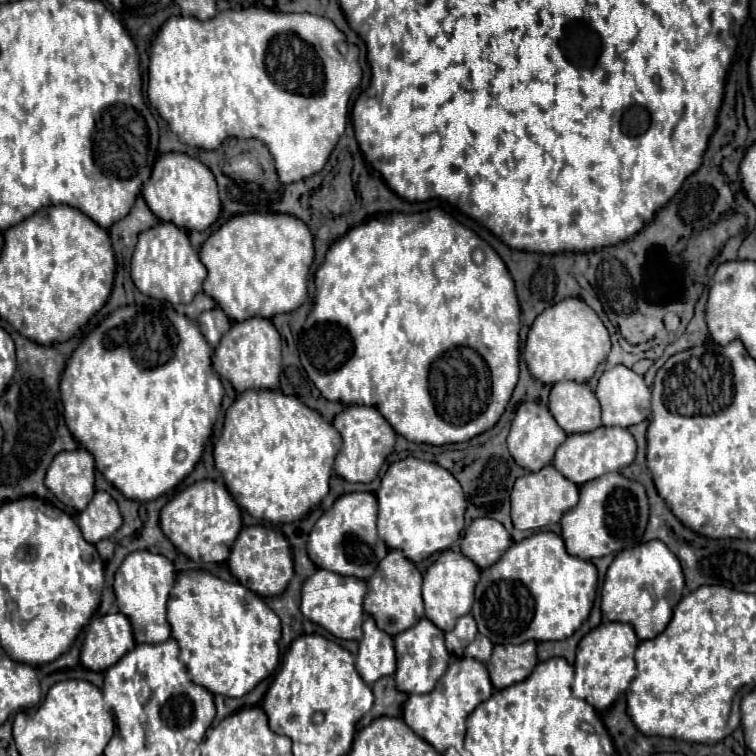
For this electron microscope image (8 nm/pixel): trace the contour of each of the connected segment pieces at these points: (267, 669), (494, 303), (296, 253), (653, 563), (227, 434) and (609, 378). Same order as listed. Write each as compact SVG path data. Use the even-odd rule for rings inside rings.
M206 570L180 572L168 598L168 622L186 654L188 678L212 694L240 698L278 666L280 618L258 594L238 582L226 582Z
M432 208L428 212L418 212L418 214L390 212L390 214L372 216L370 220L354 226L346 236L338 238L330 246L322 266L314 274L314 284L316 284L316 302L314 302L316 310L312 306L312 312L308 314L304 330L300 334L298 348L300 348L300 362L304 370L308 372L310 380L316 384L316 388L326 400L334 400L342 404L374 406L382 412L382 416L390 422L390 426L400 436L408 438L410 442L432 444L432 446L466 442L476 434L490 430L498 422L518 382L520 306L516 298L514 280L508 274L506 264L494 252L494 248L486 244L478 234L474 234L470 228L466 228L456 218L446 214L442 208Z
M238 214L206 238L200 260L208 270L204 292L210 292L208 296L216 300L230 320L242 322L258 314L272 318L304 304L308 272L314 260L314 236L302 220L290 214Z
M650 540L636 548L620 552L608 568L604 586L602 586L602 614L612 622L628 622L634 626L640 640L654 638L660 634L670 616L672 608L684 594L684 574L678 558L668 546L660 540ZM644 586L652 586L654 594L650 594Z
M246 390L226 410L222 436L214 444L214 462L224 476L226 488L250 516L272 524L290 524L302 520L328 494L334 456L340 448L338 430L296 396L288 396L282 390Z
M614 366L602 372L596 388L596 398L602 406L602 424L604 426L622 426L628 428L650 418L650 388L644 382L644 376L636 374L628 366Z

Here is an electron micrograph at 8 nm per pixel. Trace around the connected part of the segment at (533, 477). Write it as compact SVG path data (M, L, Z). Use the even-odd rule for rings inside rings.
M552 464L538 472L528 472L514 482L512 494L512 522L518 530L536 530L544 528L550 522L558 522L566 510L570 510L578 502L578 486L562 476Z

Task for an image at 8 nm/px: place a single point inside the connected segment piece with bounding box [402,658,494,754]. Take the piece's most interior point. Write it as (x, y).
(439, 717)

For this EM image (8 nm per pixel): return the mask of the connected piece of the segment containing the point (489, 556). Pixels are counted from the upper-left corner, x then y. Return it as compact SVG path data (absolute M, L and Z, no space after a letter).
M478 518L466 528L462 538L462 554L478 568L488 568L500 560L504 550L512 544L506 528L494 518Z

